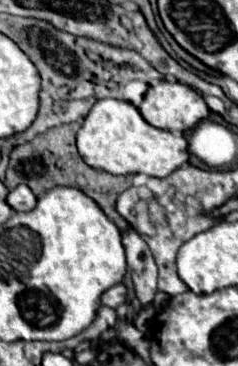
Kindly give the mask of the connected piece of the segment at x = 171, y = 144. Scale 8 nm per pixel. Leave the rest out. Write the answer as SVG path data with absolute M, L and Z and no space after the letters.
M103 98L93 104L77 132L77 150L91 168L123 176L141 172L147 176L165 178L189 160L187 140L183 134L147 124L133 104L113 98Z

